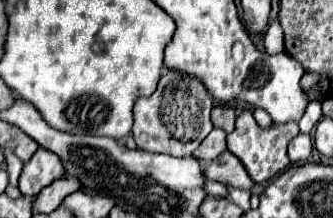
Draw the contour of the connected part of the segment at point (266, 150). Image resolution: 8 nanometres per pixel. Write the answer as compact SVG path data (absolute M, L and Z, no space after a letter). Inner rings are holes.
M242 112L236 118L236 128L234 132L228 134L228 150L232 154L236 154L242 164L246 166L248 174L252 176L254 182L268 182L272 180L276 174L280 174L284 168L288 168L290 158L286 154L286 146L288 146L288 138L298 134L298 126L296 124L272 124L270 128L260 128L252 116L252 112Z

